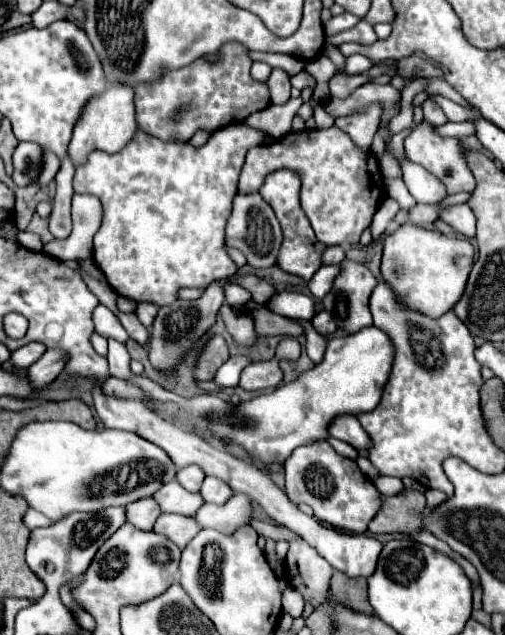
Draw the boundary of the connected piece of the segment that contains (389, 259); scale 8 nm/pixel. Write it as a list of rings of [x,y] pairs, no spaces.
[[[402,225],[384,239],[382,277],[392,287],[396,297],[412,311],[438,319],[454,309],[458,297],[466,289],[466,279],[474,265],[474,247],[468,239],[448,237],[434,229]]]

